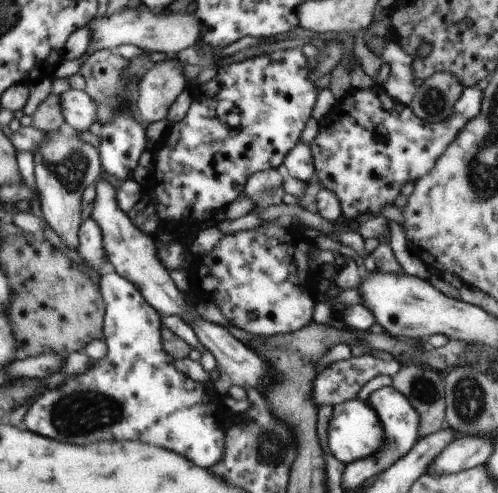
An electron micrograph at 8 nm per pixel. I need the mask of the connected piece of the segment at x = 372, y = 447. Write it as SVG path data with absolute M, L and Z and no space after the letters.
M358 399L347 400L332 407L331 418L327 424L327 450L335 460L343 465L354 463L359 458L373 456L383 444L383 429L378 416L370 404Z

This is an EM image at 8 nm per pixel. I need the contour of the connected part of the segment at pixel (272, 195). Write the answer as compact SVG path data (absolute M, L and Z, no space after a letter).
M277 169L251 174L243 186L243 194L247 198L251 198L254 207L260 209L280 204L284 192L281 186L281 176L279 176Z

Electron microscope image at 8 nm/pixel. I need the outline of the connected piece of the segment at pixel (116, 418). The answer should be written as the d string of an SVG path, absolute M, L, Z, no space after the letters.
M115 272L99 278L99 289L106 302L106 317L103 341L107 352L100 360L90 363L81 374L67 378L61 386L45 390L37 396L23 416L23 426L29 432L39 432L39 436L51 436L53 440L63 440L69 444L92 444L100 441L147 442L153 446L179 452L193 460L201 468L209 469L221 460L225 450L225 431L217 425L214 414L219 397L206 389L204 384L193 382L183 373L177 372L174 361L161 346L160 316L133 287Z

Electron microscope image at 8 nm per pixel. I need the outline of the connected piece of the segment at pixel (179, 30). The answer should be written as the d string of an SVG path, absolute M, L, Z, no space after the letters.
M125 10L114 12L109 16L106 14L101 17L95 16L87 24L90 34L85 54L89 55L97 50L131 44L148 52L162 52L171 58L180 50L193 47L193 44L196 43L199 44L202 40L201 28L203 28L203 24L188 10L161 12L161 14L153 14L151 10Z

